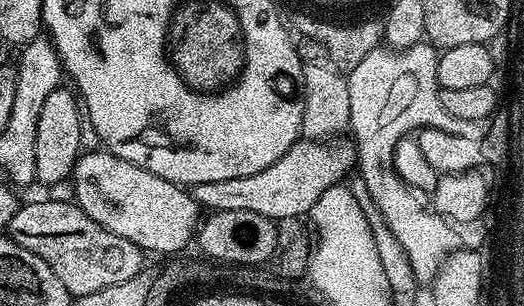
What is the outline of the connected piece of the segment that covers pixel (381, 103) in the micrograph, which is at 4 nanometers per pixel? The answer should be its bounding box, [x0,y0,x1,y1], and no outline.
[347,41,486,245]

